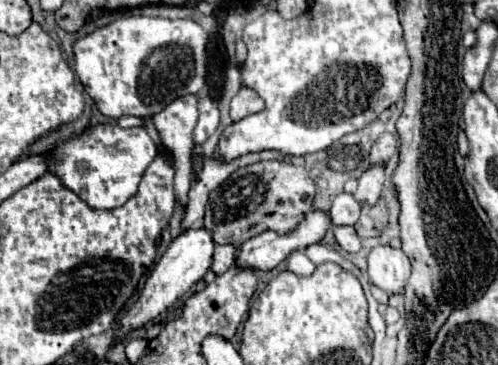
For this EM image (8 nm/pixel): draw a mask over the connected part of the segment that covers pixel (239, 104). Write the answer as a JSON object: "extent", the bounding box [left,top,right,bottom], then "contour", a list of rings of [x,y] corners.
{"extent":[231,88,265,122],"contour":[[[241,88],[237,92],[237,96],[231,100],[231,118],[233,118],[233,122],[237,122],[237,120],[243,120],[249,114],[261,112],[263,108],[265,108],[265,104],[257,96],[257,92],[253,92],[249,88]]]}

